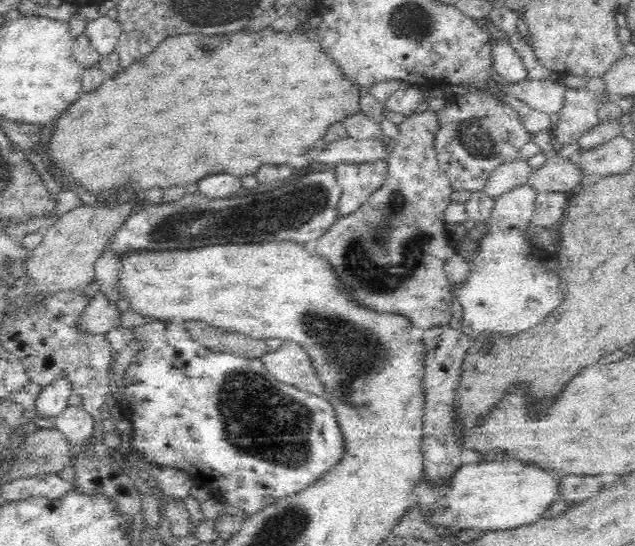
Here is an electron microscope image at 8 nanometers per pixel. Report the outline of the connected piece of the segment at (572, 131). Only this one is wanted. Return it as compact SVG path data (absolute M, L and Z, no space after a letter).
M585 86L566 88L565 105L558 113L556 124L551 127L552 135L563 146L577 143L583 134L602 123L599 111L612 100L616 102L617 98L608 92L597 94Z

